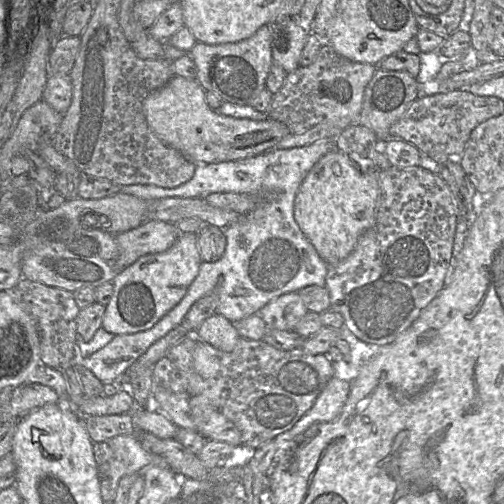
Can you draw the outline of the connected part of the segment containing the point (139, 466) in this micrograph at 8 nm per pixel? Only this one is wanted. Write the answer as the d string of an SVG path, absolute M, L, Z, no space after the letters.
M135 434L119 435L93 445L102 499L114 502L118 483L126 475L142 473L149 466L170 468L165 458L146 451Z

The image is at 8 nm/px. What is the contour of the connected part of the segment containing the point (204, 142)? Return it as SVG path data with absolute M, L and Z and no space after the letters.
M174 75L164 86L149 93L144 98L142 105L143 105L143 112L144 112L147 124L149 128L151 129L151 131L161 141L163 141L165 144L169 145L170 147L174 148L175 150L179 151L183 156L185 156L187 159L189 159L192 162L205 162L205 163L210 164L210 163L218 163L218 162L251 158L251 157L270 151L284 136L291 133L291 131L286 125L270 118L267 118L266 120L262 120L262 121L255 121L251 119L240 119L240 118L234 118L234 117L220 114L218 111L213 110L208 106L205 100L205 90L200 86L197 80L187 79L179 75Z

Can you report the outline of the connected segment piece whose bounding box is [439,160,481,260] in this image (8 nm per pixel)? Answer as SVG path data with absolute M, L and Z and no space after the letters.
M451 160L443 162L440 165L439 176L449 187L456 204L457 224L452 252L454 260L462 250L469 229L477 216L481 194L476 191L458 162Z

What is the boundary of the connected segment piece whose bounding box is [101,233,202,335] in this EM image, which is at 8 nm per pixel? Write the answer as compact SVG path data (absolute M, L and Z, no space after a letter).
M180 233L166 251L139 257L113 279L113 294L106 305L101 327L114 335L150 329L185 296L201 263L196 233Z

